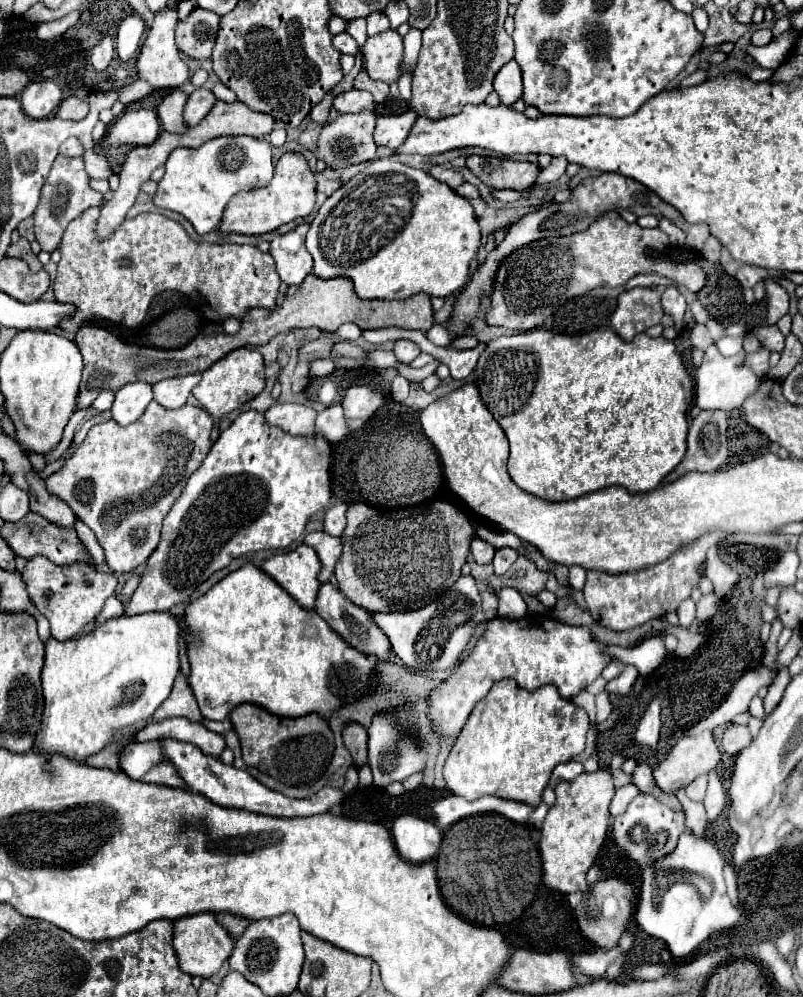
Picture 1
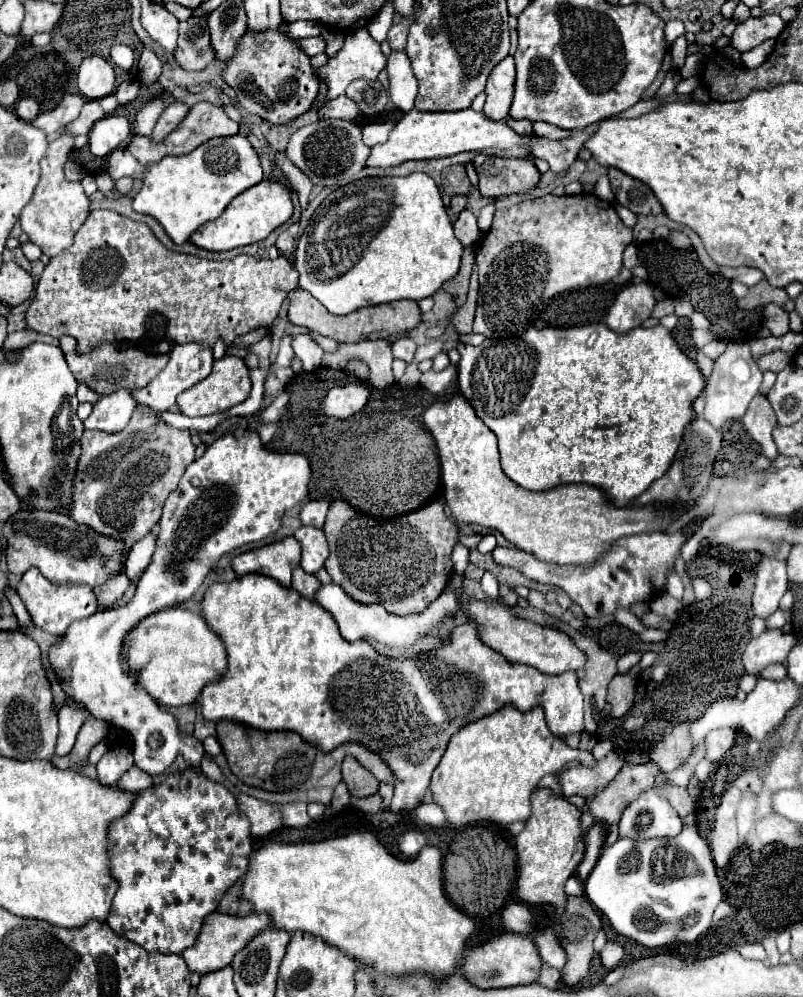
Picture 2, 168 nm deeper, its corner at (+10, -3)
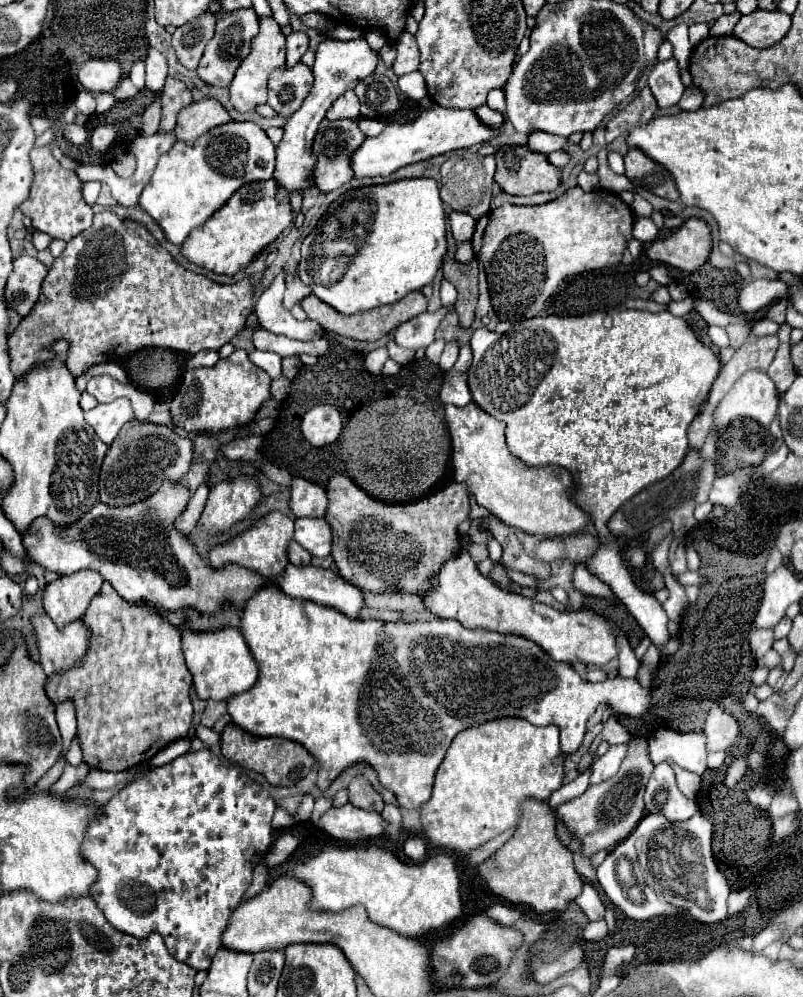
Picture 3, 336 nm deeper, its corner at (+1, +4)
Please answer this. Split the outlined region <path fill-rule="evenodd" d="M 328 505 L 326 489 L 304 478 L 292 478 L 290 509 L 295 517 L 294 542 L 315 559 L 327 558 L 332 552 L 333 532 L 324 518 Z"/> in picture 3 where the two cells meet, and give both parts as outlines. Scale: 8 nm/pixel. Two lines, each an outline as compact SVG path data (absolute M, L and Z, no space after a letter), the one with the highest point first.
M293 477L290 485L290 509L294 517L324 517L329 505L326 489L313 481Z
M296 517L294 523L294 542L298 542L312 558L331 555L333 532L324 517Z

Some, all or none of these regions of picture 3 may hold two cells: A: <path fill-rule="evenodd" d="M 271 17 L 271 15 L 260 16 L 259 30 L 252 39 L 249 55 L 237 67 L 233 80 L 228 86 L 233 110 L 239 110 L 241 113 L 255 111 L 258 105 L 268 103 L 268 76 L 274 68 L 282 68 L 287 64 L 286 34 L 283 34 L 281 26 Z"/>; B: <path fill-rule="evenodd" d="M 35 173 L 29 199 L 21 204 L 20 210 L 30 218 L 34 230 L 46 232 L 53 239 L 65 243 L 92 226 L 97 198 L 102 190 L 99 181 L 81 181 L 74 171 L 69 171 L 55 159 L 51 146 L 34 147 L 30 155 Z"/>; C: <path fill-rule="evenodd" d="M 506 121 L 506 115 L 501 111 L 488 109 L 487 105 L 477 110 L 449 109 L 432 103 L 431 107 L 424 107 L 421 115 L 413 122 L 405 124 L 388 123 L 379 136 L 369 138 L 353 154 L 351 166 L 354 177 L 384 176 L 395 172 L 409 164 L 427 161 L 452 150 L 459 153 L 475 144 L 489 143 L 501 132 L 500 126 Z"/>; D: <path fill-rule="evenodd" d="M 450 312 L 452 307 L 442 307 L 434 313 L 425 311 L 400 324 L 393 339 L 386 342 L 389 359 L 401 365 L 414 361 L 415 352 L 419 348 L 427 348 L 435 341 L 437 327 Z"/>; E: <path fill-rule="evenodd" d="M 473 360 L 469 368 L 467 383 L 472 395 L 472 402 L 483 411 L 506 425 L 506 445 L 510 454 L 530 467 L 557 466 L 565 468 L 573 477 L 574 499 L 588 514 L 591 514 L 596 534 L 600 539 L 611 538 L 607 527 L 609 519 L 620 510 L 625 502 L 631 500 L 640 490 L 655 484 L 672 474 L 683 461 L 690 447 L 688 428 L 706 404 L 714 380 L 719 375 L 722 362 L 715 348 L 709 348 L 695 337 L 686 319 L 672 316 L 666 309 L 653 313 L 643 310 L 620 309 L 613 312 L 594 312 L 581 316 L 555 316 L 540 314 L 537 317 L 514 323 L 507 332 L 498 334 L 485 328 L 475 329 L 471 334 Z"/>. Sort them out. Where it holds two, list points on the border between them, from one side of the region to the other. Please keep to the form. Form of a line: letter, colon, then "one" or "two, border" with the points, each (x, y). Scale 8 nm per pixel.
A: one
B: two, border (83, 181), (82, 197), (94, 208)
C: two, border (474, 111), (483, 122), (499, 128)
D: two, border (392, 340), (403, 347), (414, 353)
E: one

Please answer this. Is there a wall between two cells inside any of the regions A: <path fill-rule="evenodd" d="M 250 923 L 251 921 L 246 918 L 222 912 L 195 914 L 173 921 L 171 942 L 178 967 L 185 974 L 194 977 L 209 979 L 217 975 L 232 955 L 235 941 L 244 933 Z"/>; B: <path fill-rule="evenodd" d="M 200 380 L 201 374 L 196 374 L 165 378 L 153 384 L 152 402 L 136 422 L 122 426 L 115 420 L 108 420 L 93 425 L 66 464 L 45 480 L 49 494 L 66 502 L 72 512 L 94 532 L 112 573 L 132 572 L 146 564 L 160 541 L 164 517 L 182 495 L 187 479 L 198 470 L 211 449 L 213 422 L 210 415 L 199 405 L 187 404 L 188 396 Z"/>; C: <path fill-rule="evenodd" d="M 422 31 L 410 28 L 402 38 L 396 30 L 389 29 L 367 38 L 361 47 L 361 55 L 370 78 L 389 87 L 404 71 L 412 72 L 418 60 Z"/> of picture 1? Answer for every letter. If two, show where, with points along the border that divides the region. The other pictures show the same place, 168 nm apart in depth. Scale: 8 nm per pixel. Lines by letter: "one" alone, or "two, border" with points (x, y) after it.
A: two, border (215, 913), (215, 920), (234, 941)
B: two, border (152, 399), (168, 409), (175, 409), (182, 404), (186, 404)
C: two, border (403, 38), (403, 60), (401, 64), (403, 71)

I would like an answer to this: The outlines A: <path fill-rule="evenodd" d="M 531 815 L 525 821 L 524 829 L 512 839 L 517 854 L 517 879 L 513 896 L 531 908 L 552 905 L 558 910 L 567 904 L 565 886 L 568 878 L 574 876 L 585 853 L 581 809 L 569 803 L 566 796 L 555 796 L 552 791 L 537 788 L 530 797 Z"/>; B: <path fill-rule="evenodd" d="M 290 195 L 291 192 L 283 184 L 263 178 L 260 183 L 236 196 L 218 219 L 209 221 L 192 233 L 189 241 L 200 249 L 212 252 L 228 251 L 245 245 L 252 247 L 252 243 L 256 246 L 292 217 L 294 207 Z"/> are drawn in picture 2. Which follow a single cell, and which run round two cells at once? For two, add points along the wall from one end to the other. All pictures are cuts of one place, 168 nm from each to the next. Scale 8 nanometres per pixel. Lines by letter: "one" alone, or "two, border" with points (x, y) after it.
A: one
B: one

